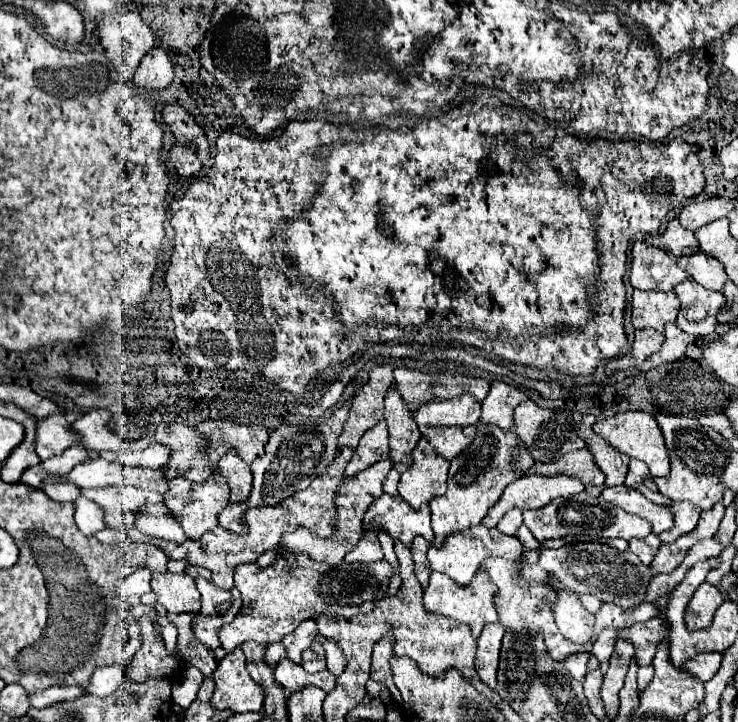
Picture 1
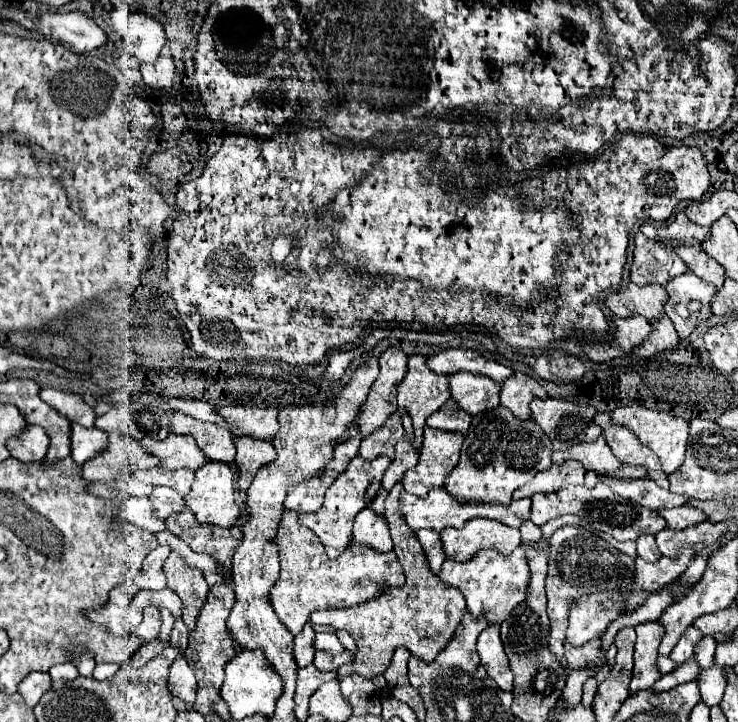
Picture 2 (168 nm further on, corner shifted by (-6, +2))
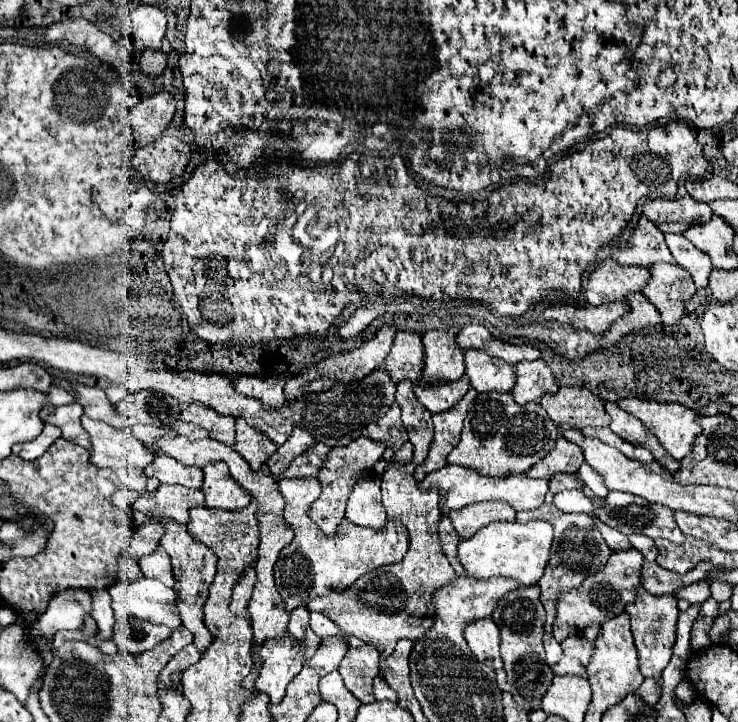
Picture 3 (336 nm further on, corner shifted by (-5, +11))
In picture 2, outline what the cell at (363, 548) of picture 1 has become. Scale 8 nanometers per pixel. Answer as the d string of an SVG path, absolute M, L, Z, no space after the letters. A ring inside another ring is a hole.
M365 507L355 517L355 523L353 523L353 541L365 543L365 545L373 547L379 553L391 551L393 543L391 543L391 535L389 535L389 529L387 529L385 523L387 521L381 515L377 515L371 507Z

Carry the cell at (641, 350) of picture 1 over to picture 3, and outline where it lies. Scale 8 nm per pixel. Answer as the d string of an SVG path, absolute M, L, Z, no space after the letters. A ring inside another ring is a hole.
M608 302L600 306L592 304L582 304L582 306L572 306L572 304L560 304L556 308L546 308L542 312L544 320L556 320L556 322L568 322L578 330L586 330L592 336L602 336L608 332L608 328L622 316L630 314L630 306L624 302Z

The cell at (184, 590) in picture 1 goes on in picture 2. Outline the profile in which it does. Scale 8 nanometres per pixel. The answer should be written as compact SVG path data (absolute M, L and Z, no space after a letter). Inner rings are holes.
M171 551L171 555L165 559L163 571L167 575L167 587L175 591L183 601L183 623L189 629L195 629L197 615L209 593L209 585L203 573L195 567L189 567L177 551Z

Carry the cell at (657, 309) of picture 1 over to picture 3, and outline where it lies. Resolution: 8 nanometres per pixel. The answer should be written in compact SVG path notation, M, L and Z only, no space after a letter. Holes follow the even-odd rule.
M606 260L590 274L584 296L596 306L606 302L624 302L628 294L642 292L650 278L652 274L648 268L620 266L614 260Z

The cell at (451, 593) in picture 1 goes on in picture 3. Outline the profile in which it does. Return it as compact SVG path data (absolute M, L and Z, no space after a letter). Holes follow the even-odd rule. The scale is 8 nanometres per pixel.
M534 520L528 524L508 522L508 524L488 524L488 528L480 528L476 536L460 542L458 560L466 570L468 578L488 580L492 576L510 578L524 588L538 584L544 574L544 564L548 562L552 544L552 526L542 520Z

